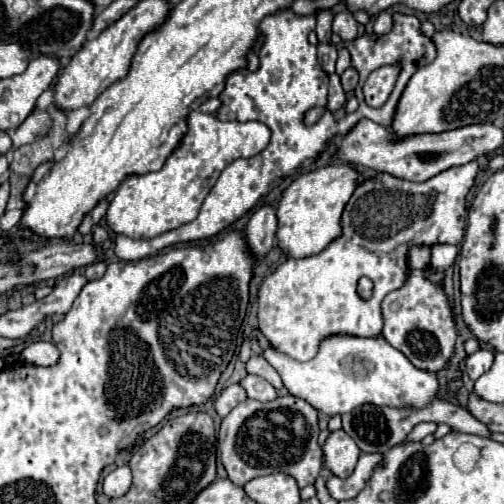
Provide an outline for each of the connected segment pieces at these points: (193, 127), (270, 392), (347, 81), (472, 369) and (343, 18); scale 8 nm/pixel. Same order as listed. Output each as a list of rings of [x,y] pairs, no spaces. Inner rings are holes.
[[[199,110],[189,112],[187,128],[189,130],[181,138],[181,144],[165,160],[161,170],[129,174],[119,184],[105,214],[105,222],[115,234],[149,240],[191,222],[219,174],[233,160],[251,158],[261,152],[271,138],[271,132],[263,122],[221,122],[213,114]]]
[[[247,376],[241,380],[241,386],[245,388],[247,396],[259,402],[271,402],[277,398],[277,390],[261,376]]]
[[[347,68],[343,74],[341,74],[341,84],[343,84],[343,90],[345,92],[353,92],[355,86],[357,86],[357,72],[353,68]]]
[[[481,348],[473,354],[469,354],[465,360],[465,370],[467,370],[469,378],[477,380],[481,374],[485,374],[493,366],[493,358],[495,358],[495,354],[489,348]]]
[[[341,12],[333,18],[333,32],[341,36],[341,40],[355,40],[357,38],[357,22],[351,12]]]

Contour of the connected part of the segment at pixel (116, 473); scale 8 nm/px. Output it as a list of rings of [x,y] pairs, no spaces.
[[[119,466],[111,474],[105,476],[103,480],[103,490],[111,498],[123,496],[131,488],[131,470],[129,466]]]

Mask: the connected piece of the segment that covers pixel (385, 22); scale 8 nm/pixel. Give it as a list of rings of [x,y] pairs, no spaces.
[[[381,12],[377,18],[375,18],[375,24],[373,24],[373,30],[375,34],[387,34],[393,26],[393,18],[389,12]]]

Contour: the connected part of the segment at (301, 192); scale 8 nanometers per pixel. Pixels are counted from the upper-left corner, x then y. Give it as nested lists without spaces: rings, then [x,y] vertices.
[[[331,164],[295,178],[277,202],[277,240],[281,252],[291,258],[307,258],[319,254],[335,240],[341,234],[339,218],[343,206],[351,198],[355,184],[357,172],[345,164]]]

